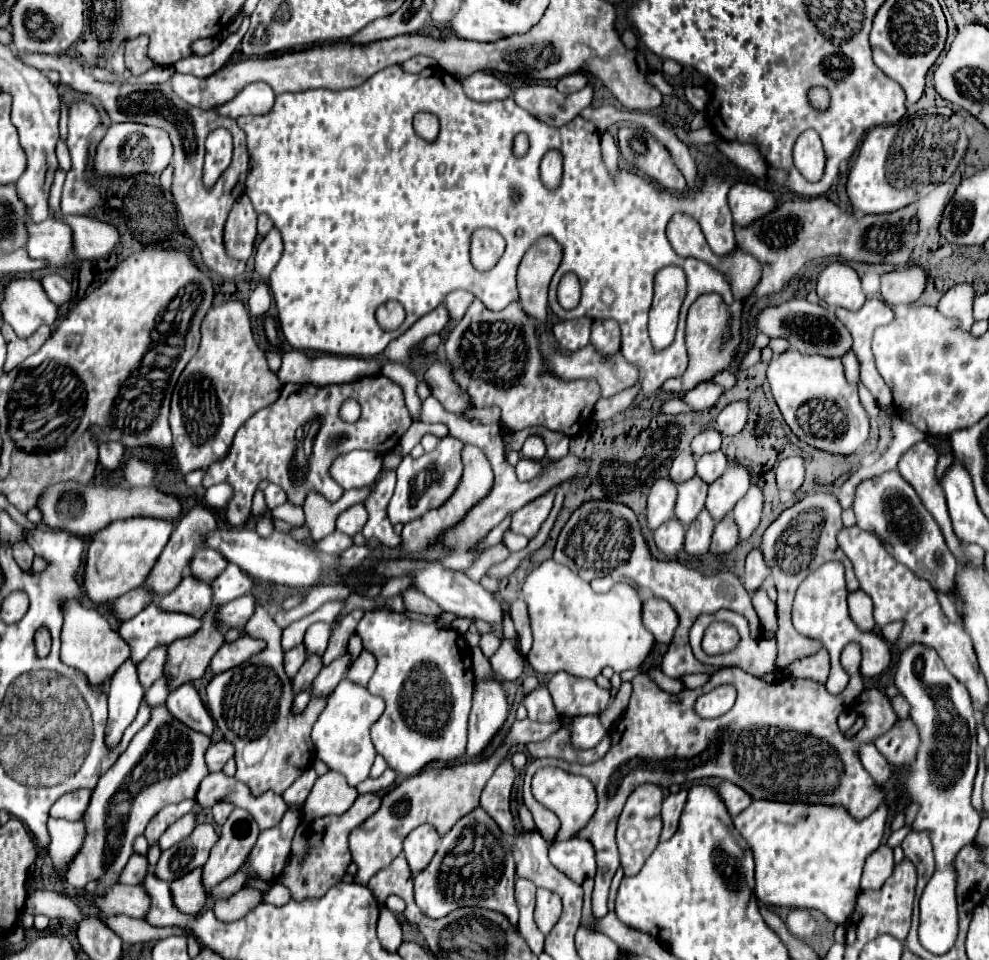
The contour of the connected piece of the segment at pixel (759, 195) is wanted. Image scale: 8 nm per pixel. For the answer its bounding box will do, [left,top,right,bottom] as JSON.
[729,183,775,225]

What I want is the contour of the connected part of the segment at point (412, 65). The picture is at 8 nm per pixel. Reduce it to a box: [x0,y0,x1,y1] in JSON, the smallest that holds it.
[401,57,435,73]

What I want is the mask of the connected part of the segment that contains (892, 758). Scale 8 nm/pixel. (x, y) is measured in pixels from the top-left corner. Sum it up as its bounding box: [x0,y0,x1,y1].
[873,719,919,765]

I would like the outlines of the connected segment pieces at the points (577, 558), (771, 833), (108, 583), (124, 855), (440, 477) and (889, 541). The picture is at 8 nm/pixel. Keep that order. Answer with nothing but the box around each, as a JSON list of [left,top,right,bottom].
[[553,501,761,679],[733,801,887,925],[83,517,173,605],[65,705,211,891],[389,435,463,525],[853,471,957,593]]

